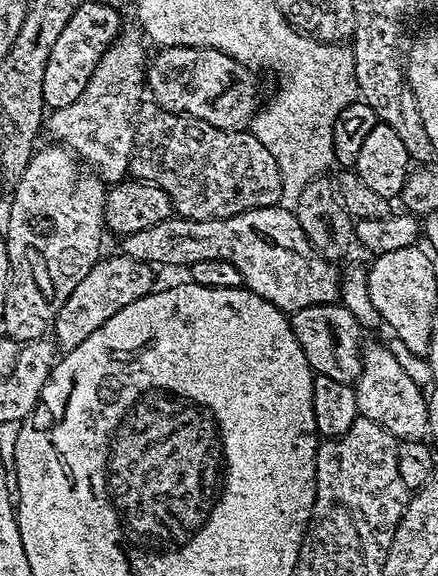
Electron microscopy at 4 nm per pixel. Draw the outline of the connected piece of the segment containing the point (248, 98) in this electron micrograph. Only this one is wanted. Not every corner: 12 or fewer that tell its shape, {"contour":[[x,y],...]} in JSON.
{"contour":[[164,47],[146,90],[167,111],[237,131],[252,72],[212,47]]}

